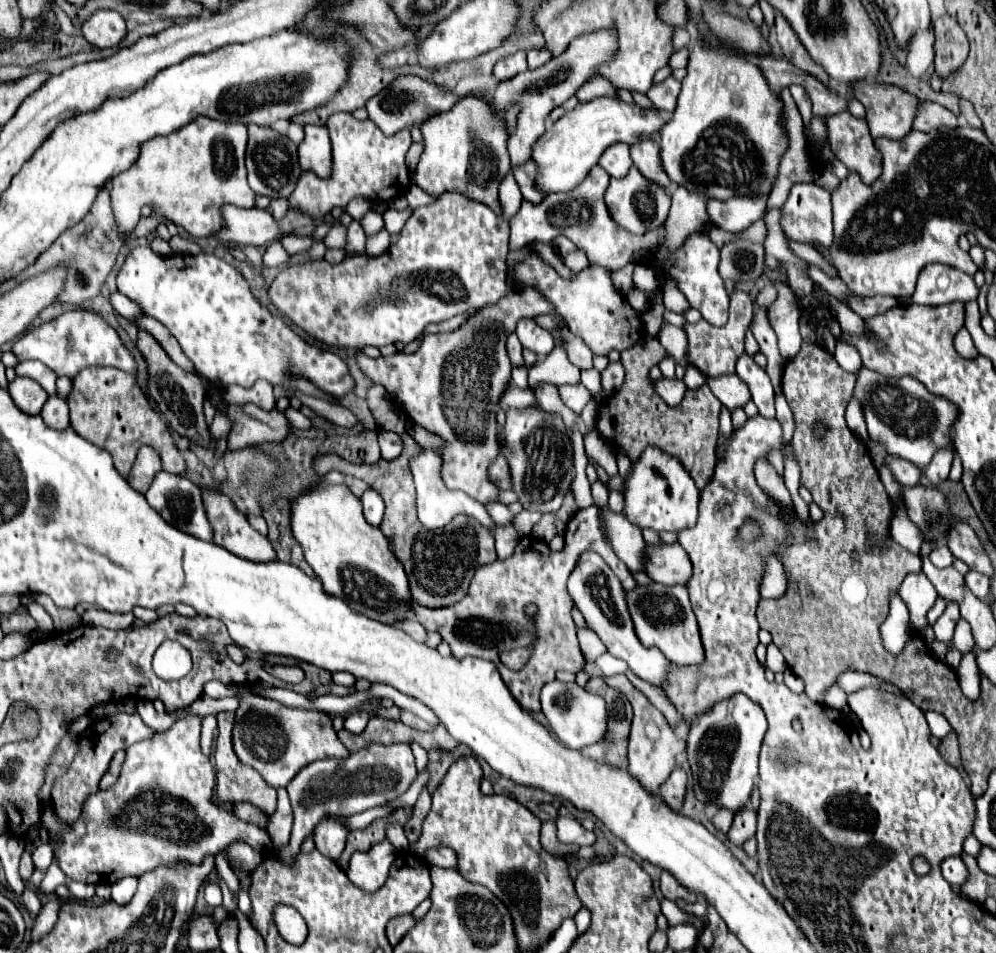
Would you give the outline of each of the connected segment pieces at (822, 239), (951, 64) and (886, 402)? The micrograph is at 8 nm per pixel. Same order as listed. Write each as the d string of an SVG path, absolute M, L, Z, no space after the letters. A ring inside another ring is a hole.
M797 184L791 188L789 198L783 206L781 226L789 240L795 242L815 242L823 248L833 244L833 222L831 222L831 194L817 184Z
M947 14L933 20L933 30L935 30L935 72L939 78L947 80L955 70L963 66L969 52L969 40L963 28Z
M867 368L859 370L853 394L863 404L869 436L881 440L887 446L889 454L905 458L917 468L925 470L937 450L949 448L953 452L953 466L949 478L953 482L961 480L961 458L955 454L951 440L951 430L957 422L959 412L951 400L931 394L925 386L921 386L917 378L889 378Z

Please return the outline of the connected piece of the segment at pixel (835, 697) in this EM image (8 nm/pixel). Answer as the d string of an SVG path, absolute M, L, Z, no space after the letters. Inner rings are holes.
M831 686L827 692L825 692L825 704L831 706L836 710L841 710L843 706L847 704L847 697L845 690L839 688L839 686Z

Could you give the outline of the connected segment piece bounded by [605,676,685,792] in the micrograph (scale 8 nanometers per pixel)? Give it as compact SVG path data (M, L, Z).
M627 676L605 678L605 682L609 682L609 686L617 688L617 690L621 690L635 710L631 734L629 734L629 770L643 786L649 786L649 790L657 792L661 782L665 782L665 778L669 778L669 774L673 772L673 768L677 764L677 756L685 752L685 740L681 740L675 734L675 730L667 724L665 716L647 700L647 696L641 690L637 690L629 682Z

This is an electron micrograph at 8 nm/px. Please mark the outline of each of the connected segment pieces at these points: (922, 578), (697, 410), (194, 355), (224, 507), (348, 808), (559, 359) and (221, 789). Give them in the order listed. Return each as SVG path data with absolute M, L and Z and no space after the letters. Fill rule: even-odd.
M923 572L919 574L907 574L901 588L899 588L901 600L907 604L911 622L917 630L925 626L925 614L935 604L938 598L937 591Z
M651 336L641 338L635 346L621 352L621 364L625 366L625 384L605 402L605 406L601 406L597 430L613 446L623 448L631 460L639 458L643 446L647 444L661 446L663 450L669 450L669 454L677 454L681 462L689 466L693 480L701 491L712 478L717 462L715 444L719 432L721 402L705 384L699 390L687 390L679 406L665 404L665 400L653 392L651 378L647 374L647 366L659 364L663 356L667 356L665 348L657 338Z
M139 246L127 256L117 276L117 288L127 298L135 300L147 316L153 316L161 324L165 324L169 332L179 340L185 354L193 360L195 368L201 374L205 374L215 386L229 384L251 386L259 379L266 380L272 385L284 385L286 378L291 374L311 380L319 390L335 398L343 398L355 390L355 380L347 364L337 354L323 352L315 345L301 340L280 317L271 316L253 298L249 284L241 278L241 274L217 256L211 254L157 256L151 248Z
M205 490L205 510L209 514L209 522L213 522L213 532L215 532L213 542L217 542L219 546L223 546L225 550L229 550L245 560L253 560L253 562L271 562L277 558L267 536L261 536L257 530L253 530L245 518L245 514L239 512L225 494Z
M367 744L365 748L357 750L357 758L349 756L347 762L339 762L337 758L323 758L307 764L299 770L299 774L289 782L287 792L295 812L295 824L289 846L279 850L278 858L289 862L293 854L299 852L301 842L313 828L321 822L325 814L339 814L339 816L353 816L367 808L381 806L387 800L397 798L403 794L417 776L415 758L411 754L409 744Z
M557 344L553 352L547 356L539 358L531 368L529 368L529 386L537 386L541 382L561 386L567 382L579 382L579 370L567 360L565 350Z
M219 712L219 736L217 736L217 746L213 750L213 758L215 758L215 768L217 768L217 800L221 804L225 802L251 802L253 806L261 808L263 812L267 812L269 816L273 814L273 810L277 808L277 792L273 786L269 786L261 774L257 770L253 770L251 766L245 766L235 750L233 750L233 722L235 722L235 714L233 712Z

